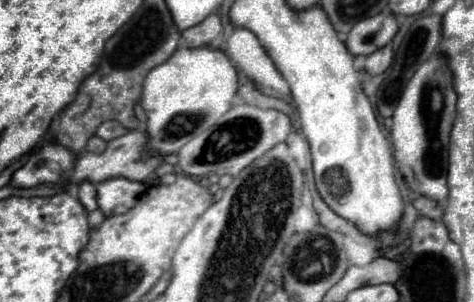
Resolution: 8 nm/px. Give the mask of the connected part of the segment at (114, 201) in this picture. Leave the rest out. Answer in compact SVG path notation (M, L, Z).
M113 177L113 179L101 181L101 183L97 183L99 209L107 217L125 213L131 205L135 205L135 201L139 199L139 195L145 189L147 189L145 183L131 181L131 179L125 179L125 177Z

